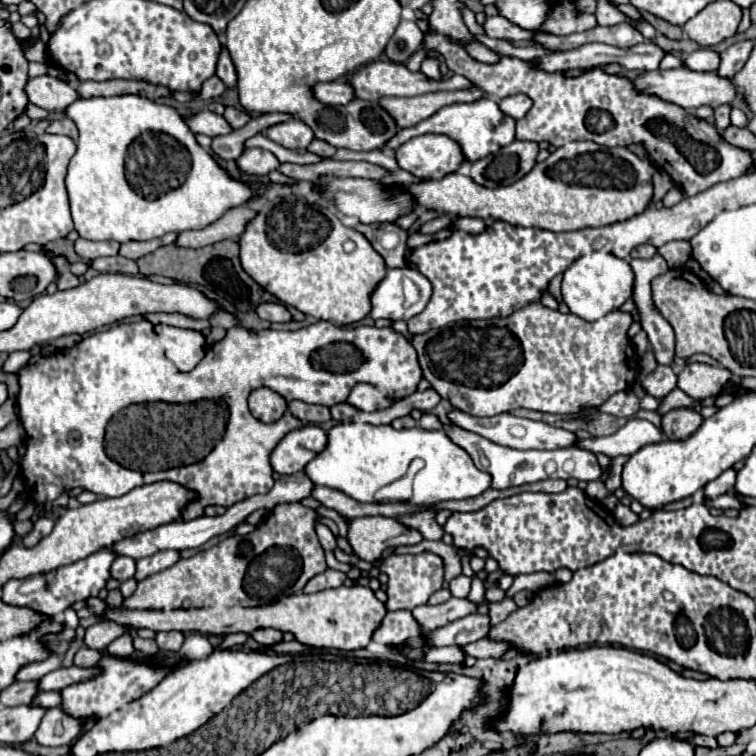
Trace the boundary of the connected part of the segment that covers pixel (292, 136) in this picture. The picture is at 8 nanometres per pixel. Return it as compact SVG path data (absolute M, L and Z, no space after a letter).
M286 120L282 124L274 124L264 132L270 140L278 142L284 148L290 150L298 150L298 148L306 148L312 140L314 140L314 132L310 130L310 126L306 126L300 120Z

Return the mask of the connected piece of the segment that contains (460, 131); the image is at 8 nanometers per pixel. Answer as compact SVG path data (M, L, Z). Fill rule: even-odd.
M484 96L478 102L442 106L442 110L418 122L416 126L402 128L394 138L390 138L390 142L386 142L386 146L382 146L382 150L396 150L400 144L408 142L418 134L444 134L460 146L464 154L464 162L476 162L478 158L484 158L486 154L494 154L494 150L500 150L502 146L508 146L510 142L516 140L516 120L510 118L508 114L502 114L498 104L492 98Z

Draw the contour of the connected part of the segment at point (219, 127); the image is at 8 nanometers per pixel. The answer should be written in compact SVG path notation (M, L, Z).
M198 110L194 112L190 118L188 118L188 126L194 134L206 134L210 138L214 136L220 136L220 134L228 134L232 132L232 128L228 126L228 122L214 114L214 112L208 112L208 110Z

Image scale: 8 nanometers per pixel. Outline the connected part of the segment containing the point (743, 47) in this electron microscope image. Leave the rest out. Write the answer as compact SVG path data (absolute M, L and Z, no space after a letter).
M740 40L732 46L728 46L720 56L720 68L718 74L724 78L732 78L738 70L742 70L742 66L746 64L746 60L750 58L750 50L754 48L754 40Z

